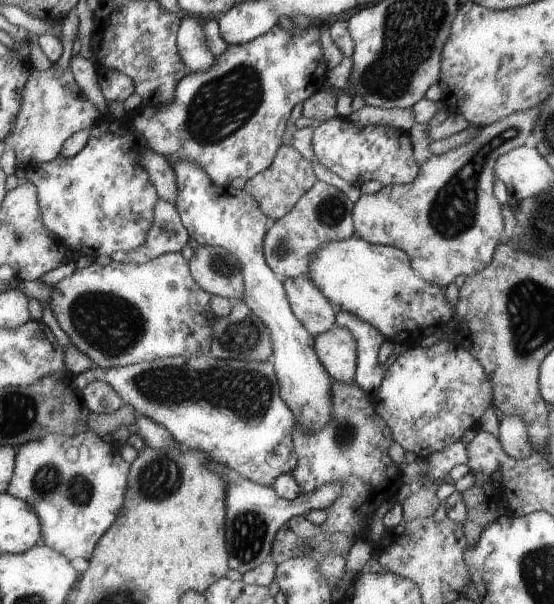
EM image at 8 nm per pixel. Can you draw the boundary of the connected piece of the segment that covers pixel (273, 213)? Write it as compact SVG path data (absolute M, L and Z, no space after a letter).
M284 146L284 150L280 150L280 158L276 158L276 162L272 162L272 166L270 165L266 170L249 178L243 189L251 194L252 198L255 198L264 214L272 221L286 216L298 200L316 184L316 181L312 163L306 160L294 147Z

